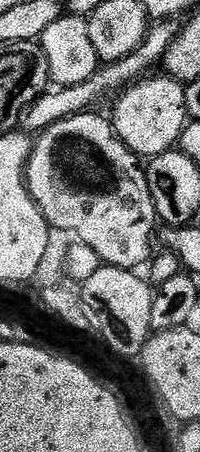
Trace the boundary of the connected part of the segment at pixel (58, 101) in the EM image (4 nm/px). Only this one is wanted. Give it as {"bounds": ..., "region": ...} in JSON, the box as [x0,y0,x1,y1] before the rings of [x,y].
{"bounds":[20,20,180,132],"region":[[[158,20],[151,25],[150,30],[144,36],[144,40],[134,52],[128,52],[128,56],[124,56],[122,60],[108,62],[99,65],[91,78],[84,80],[84,84],[76,84],[75,86],[60,86],[57,88],[47,89],[45,94],[41,94],[34,103],[27,108],[22,116],[20,123],[21,129],[26,132],[41,132],[47,130],[52,124],[56,124],[60,120],[64,120],[68,116],[76,116],[83,112],[89,111],[90,106],[105,90],[117,91],[119,88],[125,88],[135,80],[141,79],[147,73],[146,70],[154,61],[161,59],[165,55],[166,50],[172,44],[172,40],[176,40],[180,26],[174,20]]]}

